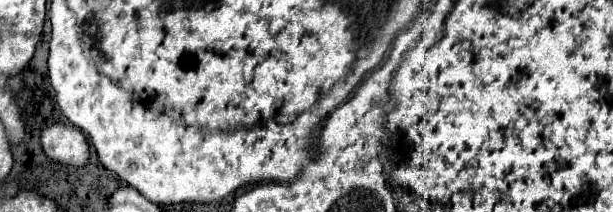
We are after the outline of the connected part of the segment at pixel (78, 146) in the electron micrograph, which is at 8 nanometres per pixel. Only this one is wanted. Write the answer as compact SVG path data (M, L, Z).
M62 123L48 125L42 129L42 147L44 153L60 165L68 167L84 167L90 159L90 147L84 135L76 127L66 127Z

